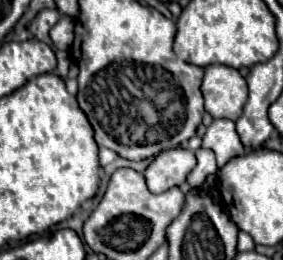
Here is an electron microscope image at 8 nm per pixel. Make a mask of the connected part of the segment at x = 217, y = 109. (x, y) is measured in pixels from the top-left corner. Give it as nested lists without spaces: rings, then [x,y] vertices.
[[[224,64],[206,66],[200,90],[204,96],[204,108],[212,118],[236,120],[248,98],[246,80],[236,68]]]

